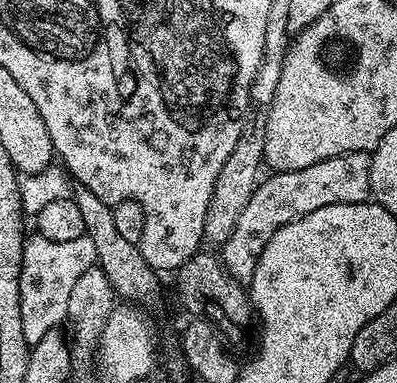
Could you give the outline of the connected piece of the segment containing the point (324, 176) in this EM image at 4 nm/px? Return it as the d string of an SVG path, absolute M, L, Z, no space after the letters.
M350 152L313 162L313 166L305 166L305 170L271 172L268 180L267 177L260 179L249 202L245 202L245 210L241 210L241 218L237 218L233 232L221 245L221 259L228 274L237 278L240 284L250 285L253 270L261 258L261 250L269 246L269 238L273 238L281 226L293 222L298 216L321 210L321 206L368 203L371 196L370 169L370 152Z

